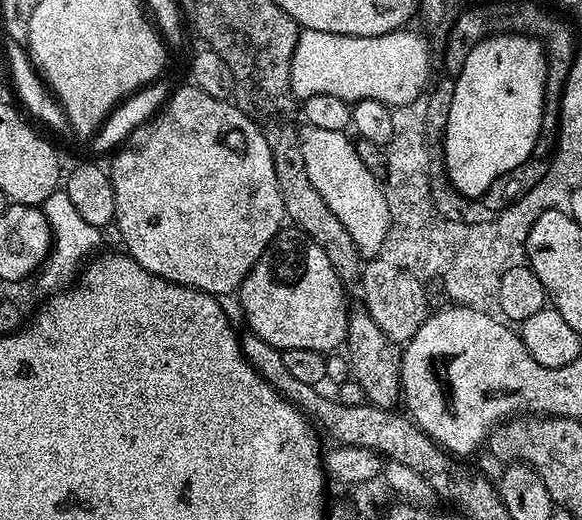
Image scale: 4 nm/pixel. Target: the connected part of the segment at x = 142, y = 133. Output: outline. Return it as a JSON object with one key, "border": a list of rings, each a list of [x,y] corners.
{"border":[[[187,85],[177,91],[178,88],[167,98],[157,114],[147,119],[142,126],[137,127],[130,134],[122,149],[126,151],[119,150],[113,156],[113,158],[115,157],[114,164],[109,164],[112,189],[116,193],[114,223],[116,228],[118,227],[119,233],[122,234],[122,243],[126,246],[123,247],[125,254],[137,261],[144,269],[148,269],[148,273],[172,281],[176,285],[191,287],[215,297],[233,296],[241,287],[244,277],[250,272],[252,265],[256,265],[256,261],[264,253],[266,246],[278,236],[278,232],[287,222],[284,201],[280,197],[280,189],[276,185],[276,169],[272,169],[272,153],[268,153],[268,141],[264,141],[260,129],[233,102],[209,96],[208,93],[202,92],[193,85]]]}

